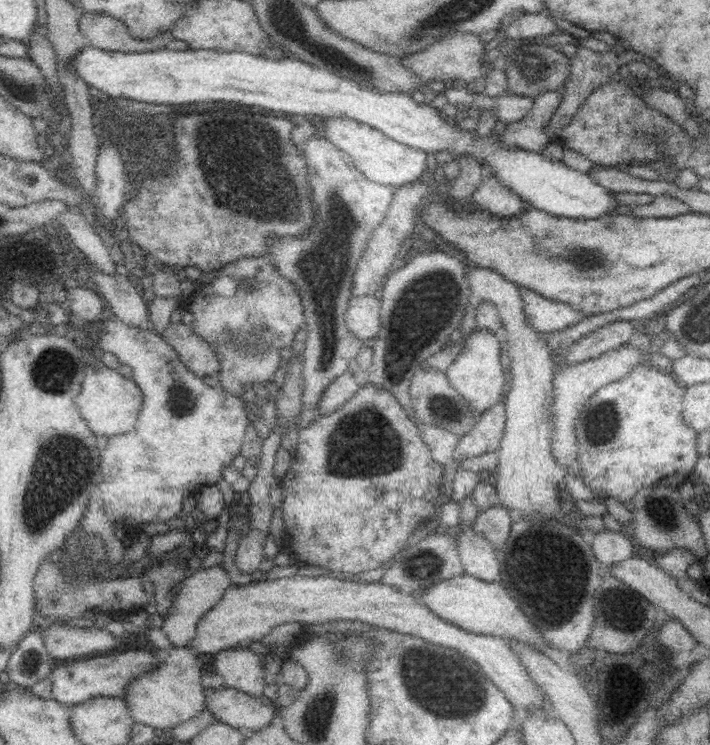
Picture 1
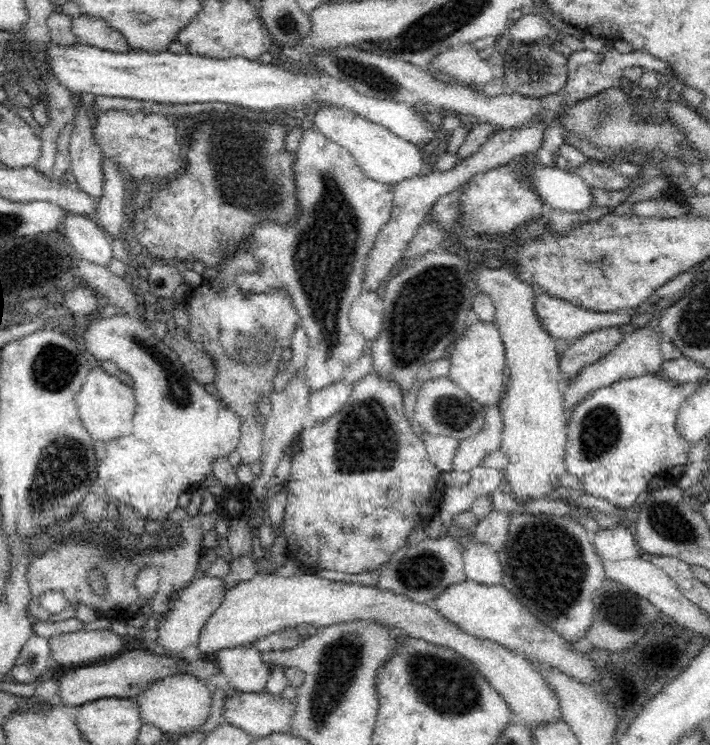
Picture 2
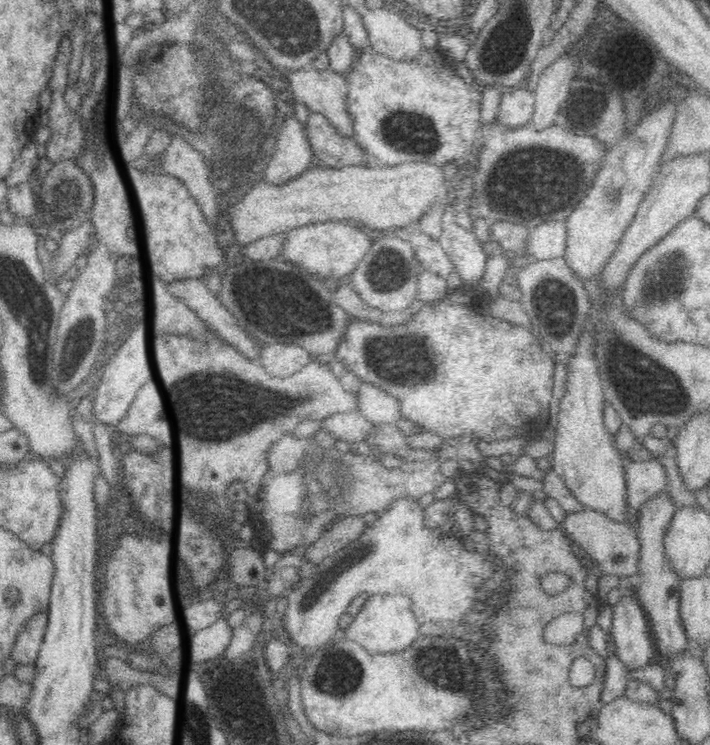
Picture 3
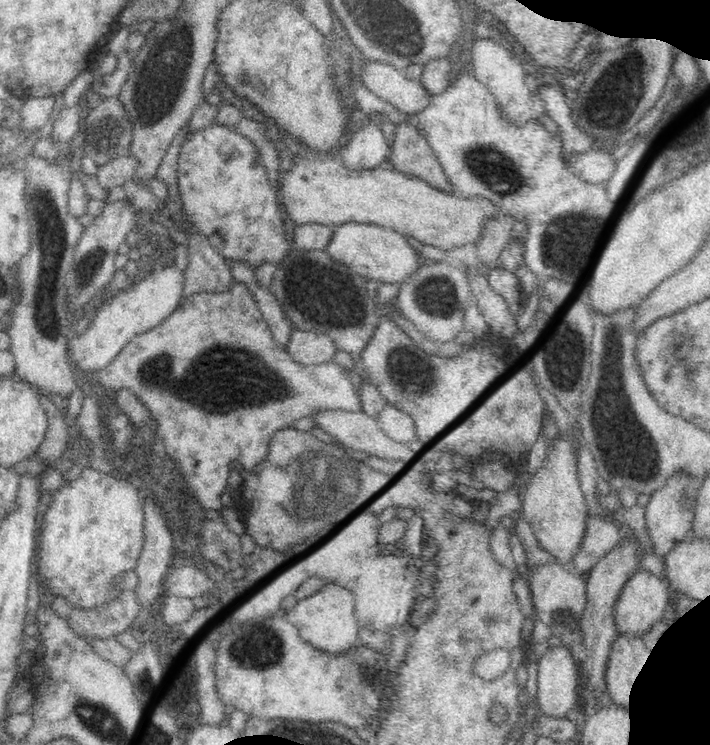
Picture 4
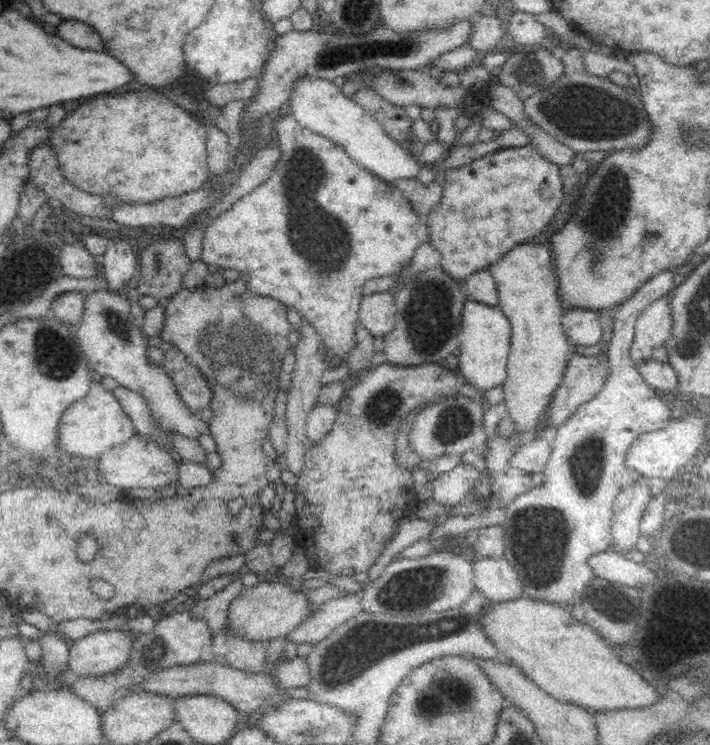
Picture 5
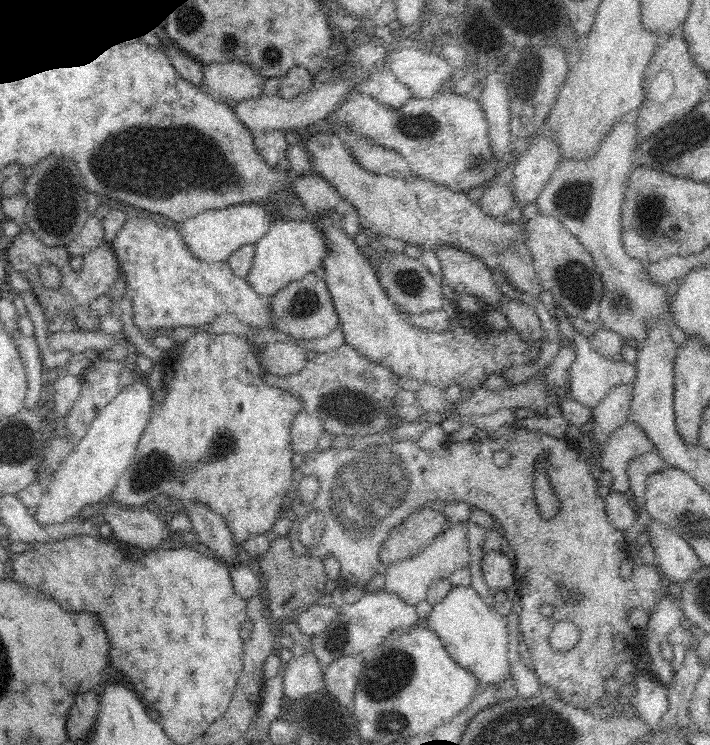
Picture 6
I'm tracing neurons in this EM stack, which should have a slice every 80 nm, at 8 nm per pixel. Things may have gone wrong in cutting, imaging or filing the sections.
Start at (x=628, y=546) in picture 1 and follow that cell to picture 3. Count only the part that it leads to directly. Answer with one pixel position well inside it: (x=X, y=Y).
(x=516, y=108)

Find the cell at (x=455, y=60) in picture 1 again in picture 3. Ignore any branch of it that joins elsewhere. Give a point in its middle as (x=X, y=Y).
(x=77, y=241)

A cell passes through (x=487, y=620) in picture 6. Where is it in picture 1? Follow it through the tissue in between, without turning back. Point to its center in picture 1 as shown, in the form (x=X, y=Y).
(x=110, y=404)

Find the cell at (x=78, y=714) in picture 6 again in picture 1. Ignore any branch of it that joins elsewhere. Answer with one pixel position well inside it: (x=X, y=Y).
(x=104, y=32)

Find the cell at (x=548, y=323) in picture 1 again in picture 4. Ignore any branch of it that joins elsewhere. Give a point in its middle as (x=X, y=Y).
(x=370, y=148)

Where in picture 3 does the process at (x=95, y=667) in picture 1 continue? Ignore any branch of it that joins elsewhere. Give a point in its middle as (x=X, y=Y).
(x=660, y=594)

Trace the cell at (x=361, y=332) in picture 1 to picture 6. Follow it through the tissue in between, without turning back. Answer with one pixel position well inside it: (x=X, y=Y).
(x=281, y=357)

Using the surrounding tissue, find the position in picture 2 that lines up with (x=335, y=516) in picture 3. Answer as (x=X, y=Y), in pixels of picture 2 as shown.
(x=213, y=364)

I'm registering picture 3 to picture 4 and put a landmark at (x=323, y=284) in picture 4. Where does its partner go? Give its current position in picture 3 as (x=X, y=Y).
(x=279, y=291)

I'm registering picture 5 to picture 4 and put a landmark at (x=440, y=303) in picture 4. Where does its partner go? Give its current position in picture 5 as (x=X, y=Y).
(x=451, y=424)

